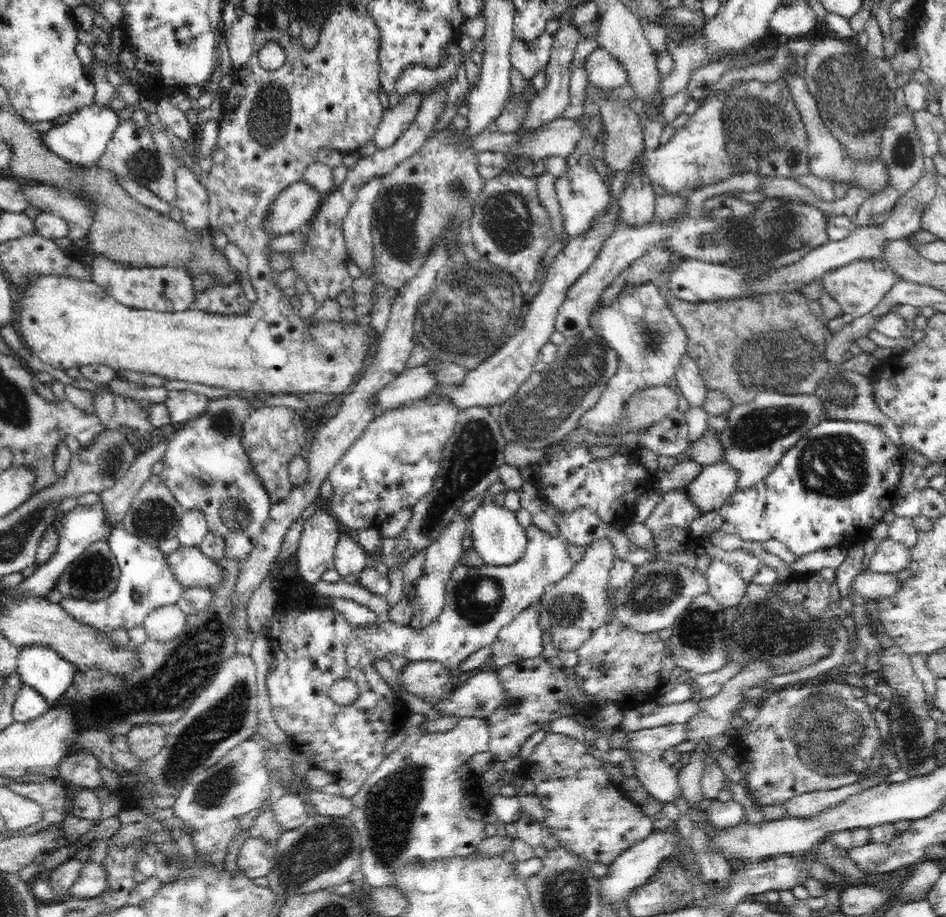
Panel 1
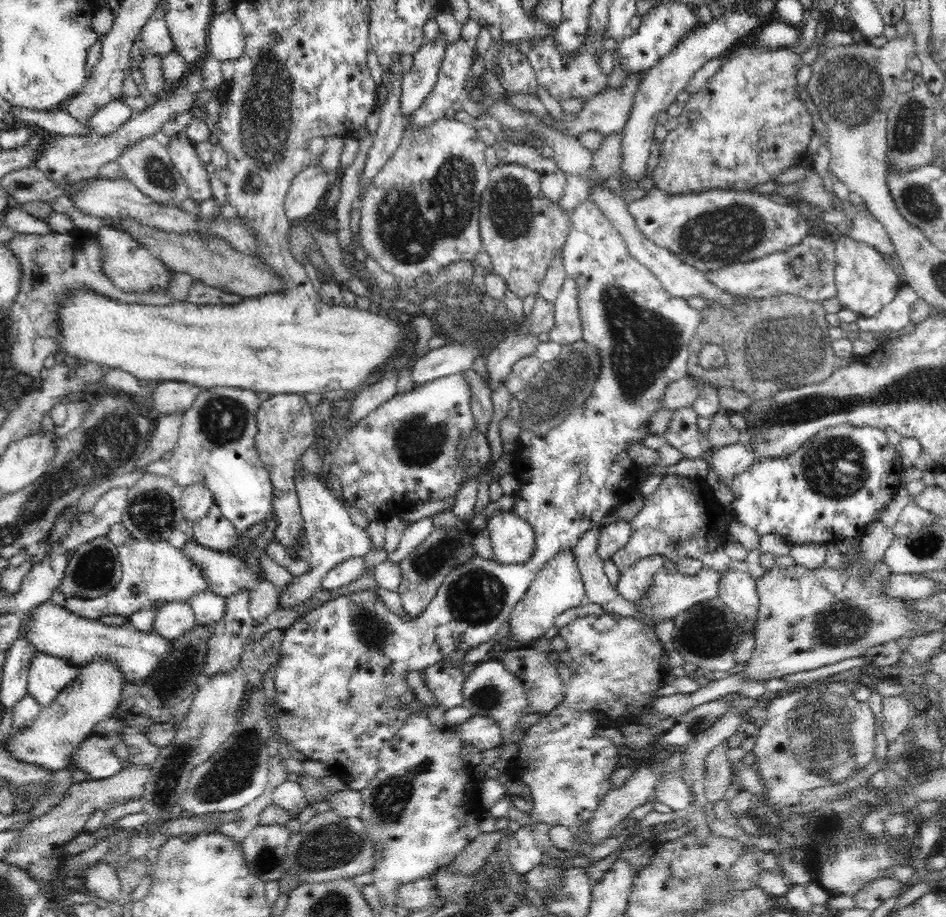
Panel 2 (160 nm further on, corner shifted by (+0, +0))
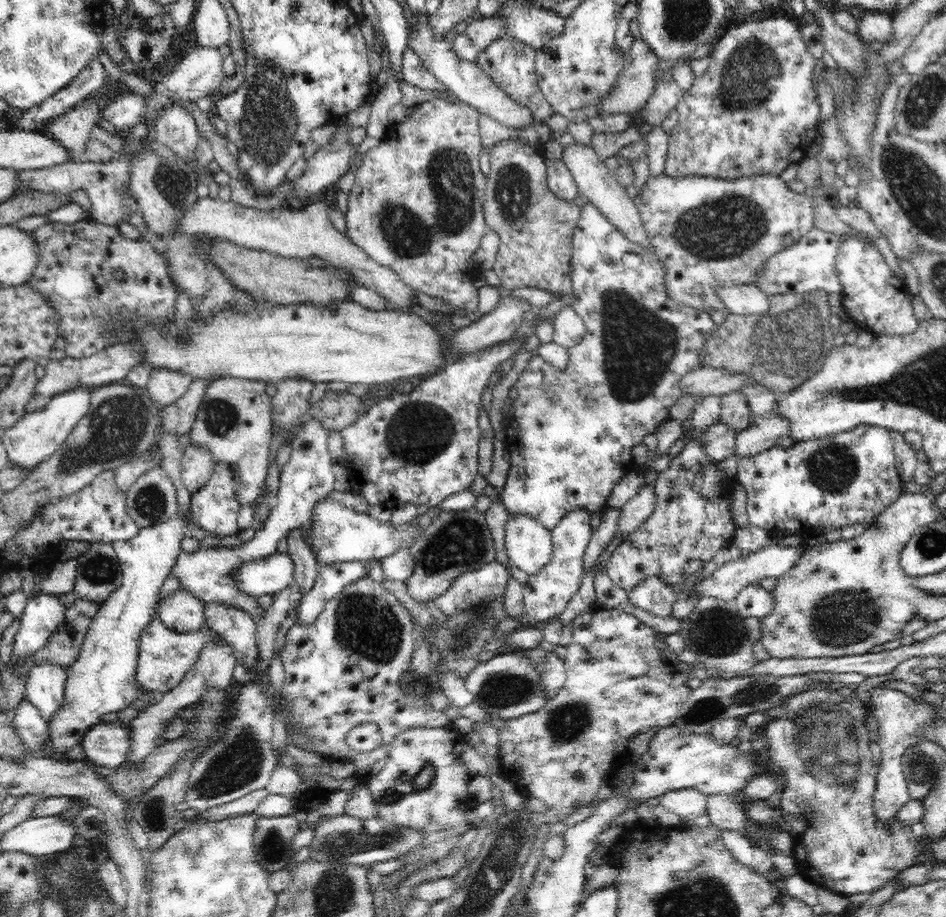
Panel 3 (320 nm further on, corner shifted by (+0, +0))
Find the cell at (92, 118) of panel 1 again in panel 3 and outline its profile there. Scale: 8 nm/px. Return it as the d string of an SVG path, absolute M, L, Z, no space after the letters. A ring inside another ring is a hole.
M127 92L112 100L101 114L117 130L132 129L144 120L146 98L133 92Z

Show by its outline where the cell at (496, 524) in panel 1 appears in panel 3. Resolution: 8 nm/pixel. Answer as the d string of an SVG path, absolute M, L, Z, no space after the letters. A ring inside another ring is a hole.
M508 514L505 547L510 564L527 575L540 572L552 558L552 531L528 515Z

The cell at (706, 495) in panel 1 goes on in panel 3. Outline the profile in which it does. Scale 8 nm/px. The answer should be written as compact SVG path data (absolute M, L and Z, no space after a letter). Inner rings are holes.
M781 416L757 419L753 427L748 427L736 435L734 454L737 454L738 460L768 450L768 447L776 445L778 438L788 437L788 419Z

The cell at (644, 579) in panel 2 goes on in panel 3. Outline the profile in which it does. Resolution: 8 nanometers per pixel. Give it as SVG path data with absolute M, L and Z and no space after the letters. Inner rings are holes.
M655 576L642 580L641 584L626 590L626 593L632 605L662 618L671 616L677 596L676 591Z

